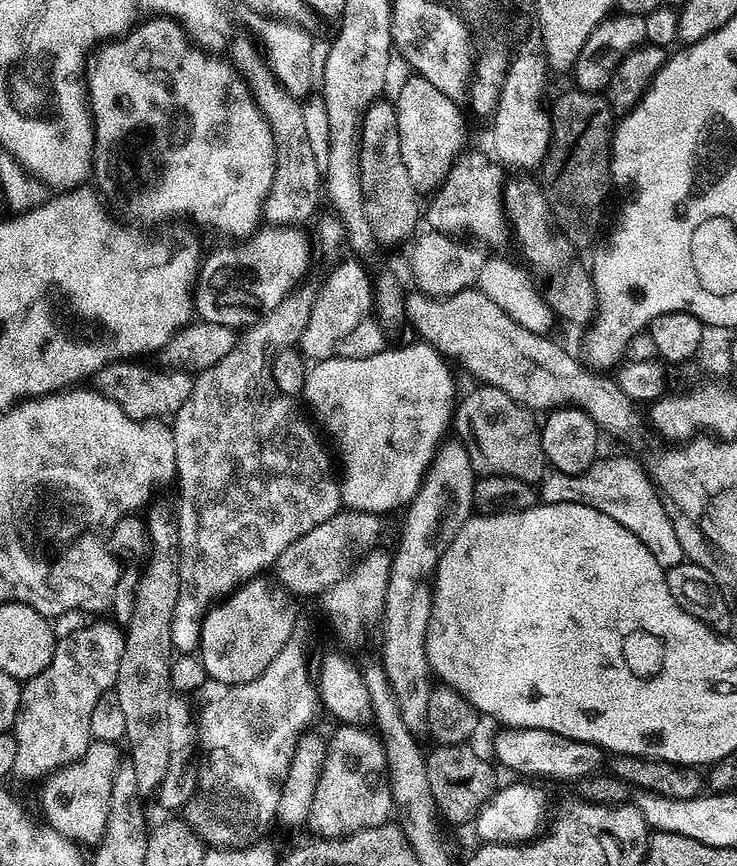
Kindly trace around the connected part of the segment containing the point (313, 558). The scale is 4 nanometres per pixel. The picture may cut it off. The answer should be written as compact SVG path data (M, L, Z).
M351 510L335 512L329 520L314 526L314 530L302 534L290 546L286 546L286 550L282 550L274 565L274 573L276 572L277 578L281 580L277 581L297 597L298 595L319 597L327 593L328 589L334 587L344 577L346 571L344 559L347 556L359 557L373 551L377 545L376 520L377 517L370 512Z

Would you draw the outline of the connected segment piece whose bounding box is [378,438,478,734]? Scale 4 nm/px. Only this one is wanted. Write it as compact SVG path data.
M445 439L437 448L420 489L403 513L404 529L400 532L400 545L391 553L392 569L384 599L384 645L378 660L384 666L390 690L394 690L402 722L414 734L429 731L428 709L432 706L434 673L424 646L432 613L432 579L448 541L474 512L472 499L478 473L472 468L470 454L463 444L459 439L451 439Z

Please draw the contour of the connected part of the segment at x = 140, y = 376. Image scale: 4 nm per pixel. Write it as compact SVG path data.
M117 362L102 366L102 370L98 370L91 376L91 387L106 398L113 400L126 415L135 420L159 420L171 417L186 402L186 398L190 398L193 377L179 370L165 370L160 366L147 368L146 365L140 363L144 362Z

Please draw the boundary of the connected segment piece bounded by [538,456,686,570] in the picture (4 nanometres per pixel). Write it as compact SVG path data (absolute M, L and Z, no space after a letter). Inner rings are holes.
M608 456L605 460L604 457L597 459L596 463L590 466L590 470L577 476L553 471L547 477L546 482L539 485L538 496L546 504L585 504L594 510L602 510L602 514L610 514L610 518L614 518L614 522L622 522L622 526L626 526L626 530L638 534L638 538L647 546L650 554L654 554L654 558L658 558L658 562L666 570L685 563L686 557L682 550L682 542L678 542L678 538L674 534L672 520L666 514L664 502L660 499L660 493L657 492L651 475L646 471L645 465L643 468L638 461L631 460L628 456Z

